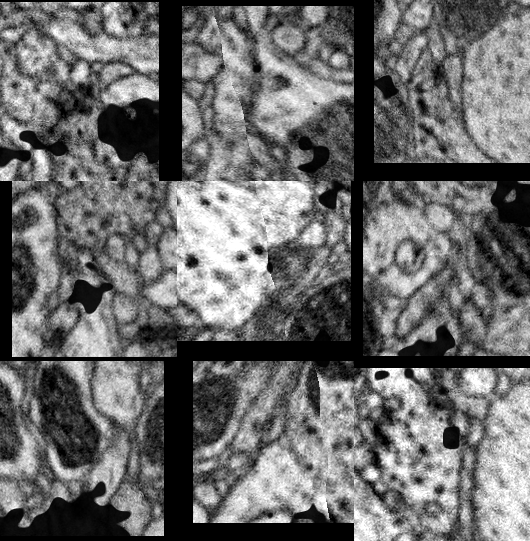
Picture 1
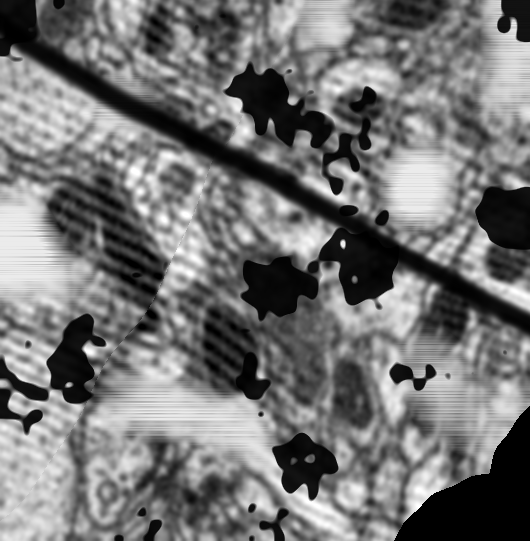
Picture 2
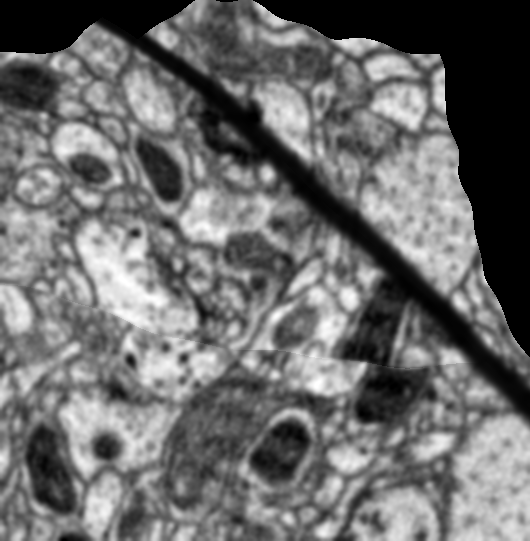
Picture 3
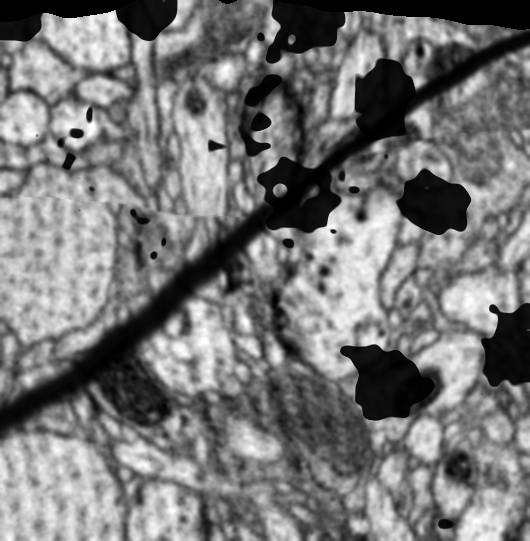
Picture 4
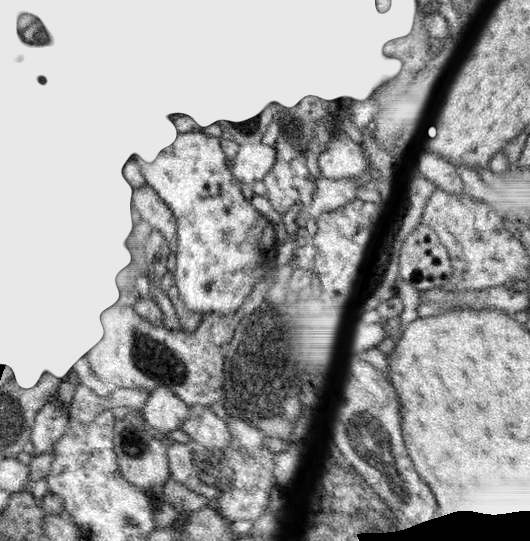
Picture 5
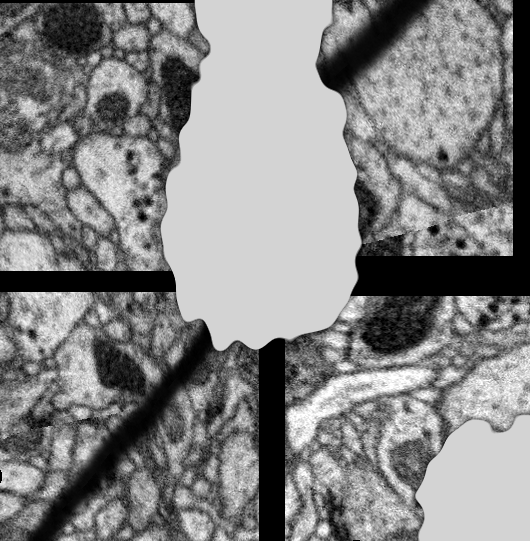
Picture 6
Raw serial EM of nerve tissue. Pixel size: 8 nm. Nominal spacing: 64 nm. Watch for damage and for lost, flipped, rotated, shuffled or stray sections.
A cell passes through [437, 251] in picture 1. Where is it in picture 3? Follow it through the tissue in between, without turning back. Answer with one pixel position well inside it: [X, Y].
[290, 330]

